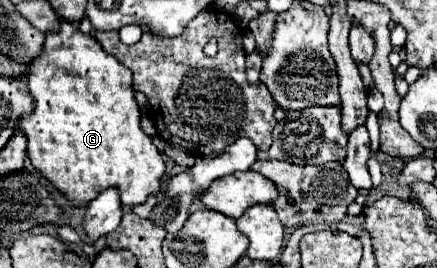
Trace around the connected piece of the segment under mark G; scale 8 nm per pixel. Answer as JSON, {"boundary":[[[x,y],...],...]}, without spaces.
{"boundary":[[[62,21],[60,33],[46,35],[44,51],[30,67],[28,87],[36,99],[36,109],[18,123],[28,139],[28,157],[32,167],[72,201],[72,207],[84,207],[108,187],[120,191],[120,201],[126,209],[146,203],[150,195],[162,191],[160,179],[166,165],[160,151],[152,145],[152,139],[140,129],[140,109],[134,99],[132,73],[124,69],[116,57],[104,53],[92,35],[84,35],[74,23]]]}

